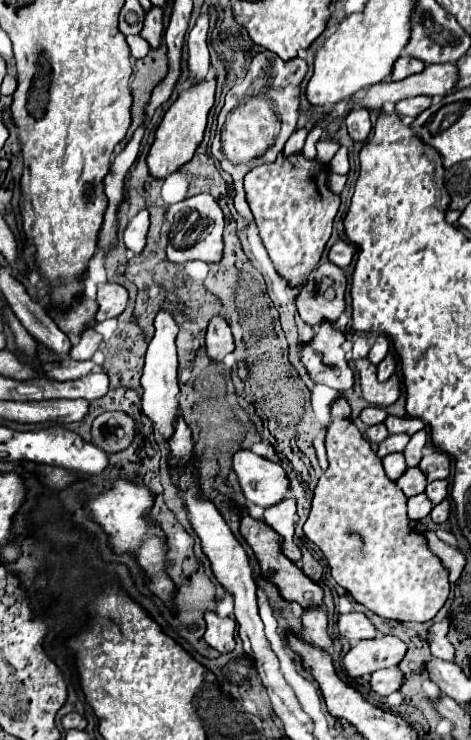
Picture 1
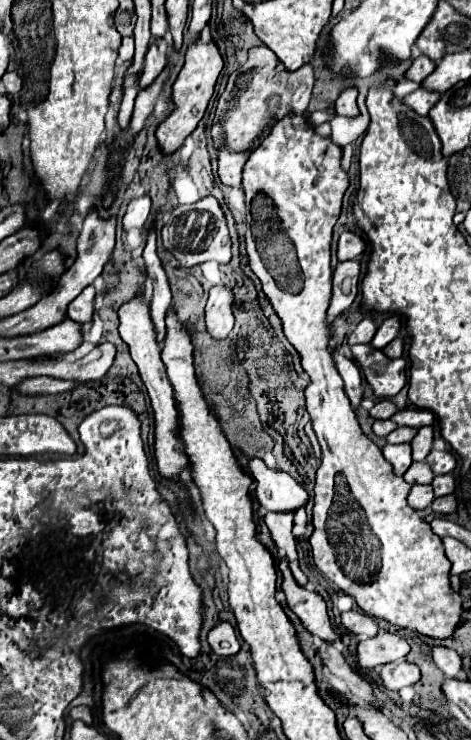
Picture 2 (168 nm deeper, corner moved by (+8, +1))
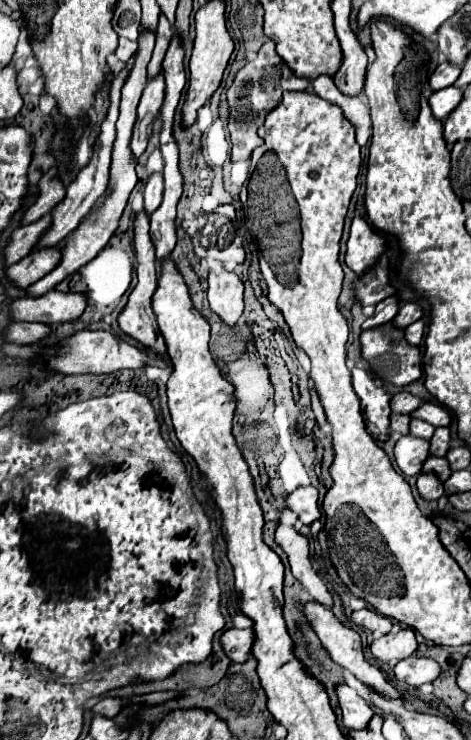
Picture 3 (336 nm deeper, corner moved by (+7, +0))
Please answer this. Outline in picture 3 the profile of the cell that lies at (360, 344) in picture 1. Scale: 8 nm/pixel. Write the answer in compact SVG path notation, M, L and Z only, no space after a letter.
M388 297L388 299L380 301L380 303L376 305L374 315L362 323L362 329L370 329L370 327L384 325L384 323L392 321L394 315L398 313L398 307L400 307L400 305L398 305L398 299L396 299L396 297Z

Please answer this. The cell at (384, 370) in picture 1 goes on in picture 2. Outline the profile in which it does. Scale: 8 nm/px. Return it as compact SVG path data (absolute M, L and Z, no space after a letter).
M397 336L395 340L391 340L391 342L383 348L385 356L389 356L389 358L399 358L399 356L403 356L403 350L405 350L405 338L403 338L403 336Z

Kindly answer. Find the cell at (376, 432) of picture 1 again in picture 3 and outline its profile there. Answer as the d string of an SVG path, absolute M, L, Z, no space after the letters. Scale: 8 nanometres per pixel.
M392 413L390 415L390 431L392 433L406 435L408 433L408 423L410 423L410 417L408 415L398 415L398 413Z

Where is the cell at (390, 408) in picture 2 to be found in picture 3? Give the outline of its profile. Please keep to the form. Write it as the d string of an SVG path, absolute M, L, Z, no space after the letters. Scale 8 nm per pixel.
M400 391L392 397L390 401L390 409L392 413L412 413L416 409L416 405L420 405L420 399L406 393L406 391Z

